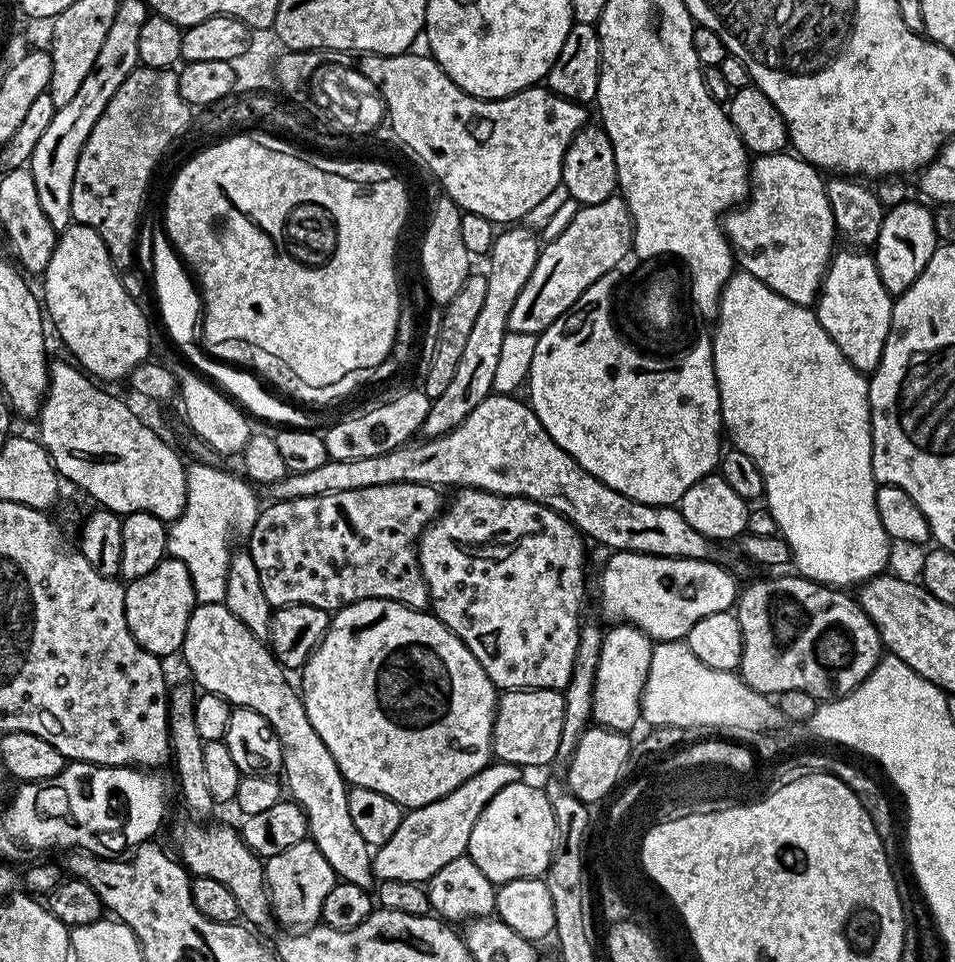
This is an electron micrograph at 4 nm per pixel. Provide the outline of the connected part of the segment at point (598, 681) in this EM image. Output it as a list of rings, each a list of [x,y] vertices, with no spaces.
[[[627,622],[617,623],[604,632],[598,674],[594,678],[592,719],[601,728],[631,733],[631,728],[642,720],[644,687],[650,670],[654,641],[640,628]]]

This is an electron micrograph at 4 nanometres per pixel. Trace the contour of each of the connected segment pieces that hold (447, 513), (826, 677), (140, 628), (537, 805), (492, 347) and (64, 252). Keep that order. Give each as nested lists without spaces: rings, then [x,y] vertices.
[[[462,488],[455,493],[452,505],[445,507],[440,515],[420,533],[418,555],[420,569],[428,587],[430,611],[448,627],[459,640],[478,658],[482,670],[497,689],[517,692],[523,688],[555,688],[562,690],[570,682],[574,670],[574,654],[578,654],[578,638],[582,627],[580,599],[584,596],[584,544],[585,537],[565,516],[521,496],[499,496],[477,488]]]
[[[776,574],[773,580],[756,580],[748,589],[739,593],[738,599],[734,605],[734,611],[740,629],[742,630],[742,658],[738,675],[741,676],[750,687],[765,694],[779,694],[786,690],[802,690],[806,694],[810,694],[817,702],[827,702],[829,700],[837,700],[840,696],[845,696],[848,692],[852,692],[866,677],[872,673],[877,664],[882,659],[882,645],[878,630],[870,622],[870,618],[860,608],[859,603],[855,599],[848,597],[847,591],[831,587],[826,584],[817,584],[815,580],[805,580],[799,574],[791,574],[792,576],[780,576],[784,574]]]
[[[165,558],[144,577],[131,581],[125,587],[124,601],[126,602],[126,622],[130,626],[130,634],[146,651],[161,658],[167,658],[181,651],[186,638],[186,622],[190,622],[190,614],[198,601],[194,594],[194,586],[190,578],[190,570],[180,560]]]
[[[521,782],[498,790],[498,794],[490,798],[486,810],[482,810],[482,814],[478,814],[478,822],[474,822],[466,854],[478,866],[478,870],[486,874],[486,878],[490,878],[493,884],[499,886],[515,880],[543,877],[552,864],[552,851],[555,845],[554,810],[548,801],[547,791],[543,787],[535,788],[532,784]]]
[[[508,226],[497,235],[492,250],[486,257],[488,269],[486,275],[486,299],[482,311],[474,321],[474,327],[466,342],[462,359],[458,361],[456,373],[447,389],[432,401],[430,414],[426,414],[422,432],[425,437],[441,436],[454,426],[458,426],[486,397],[493,395],[496,375],[500,372],[500,359],[504,356],[504,339],[510,336],[508,315],[514,310],[514,302],[518,294],[522,294],[522,286],[526,286],[526,278],[534,270],[540,257],[541,241],[536,241],[537,233],[527,226]]]
[[[71,223],[59,233],[54,246],[54,254],[50,254],[50,262],[42,273],[44,294],[42,304],[46,309],[47,319],[56,327],[60,340],[72,351],[71,359],[87,375],[97,381],[120,380],[128,378],[132,371],[149,359],[148,351],[152,348],[152,332],[148,329],[148,320],[136,300],[124,289],[120,281],[117,265],[112,263],[108,255],[108,247],[98,238],[92,228],[84,224]]]

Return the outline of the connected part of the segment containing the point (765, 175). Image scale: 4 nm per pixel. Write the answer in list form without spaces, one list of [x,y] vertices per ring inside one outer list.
[[[788,150],[755,157],[750,164],[748,199],[723,217],[722,227],[731,243],[735,263],[743,271],[758,278],[770,286],[770,290],[790,302],[815,305],[820,295],[820,284],[828,273],[828,265],[837,247],[835,244],[838,244],[834,214],[830,214],[830,198],[826,198],[826,180],[821,169],[806,163]]]

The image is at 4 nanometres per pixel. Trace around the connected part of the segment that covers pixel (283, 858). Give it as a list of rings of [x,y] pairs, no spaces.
[[[309,838],[282,850],[282,854],[267,857],[264,866],[264,882],[268,885],[271,911],[284,924],[293,924],[293,929],[304,930],[315,925],[322,917],[322,902],[326,894],[338,882],[335,870],[322,856],[322,850]]]

